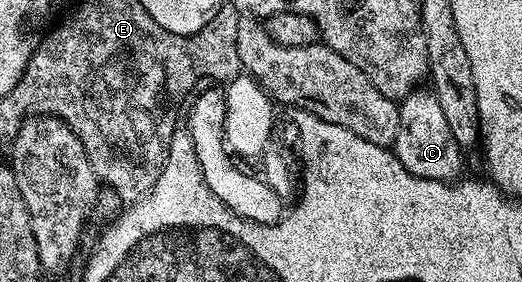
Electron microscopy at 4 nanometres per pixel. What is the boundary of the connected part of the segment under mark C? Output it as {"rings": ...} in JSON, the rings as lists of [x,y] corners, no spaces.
{"rings":[[[416,88],[412,94],[398,103],[398,107],[397,140],[393,147],[397,160],[401,160],[401,164],[409,168],[409,172],[413,172],[413,176],[438,182],[458,179],[458,174],[463,170],[464,151],[453,136],[435,93],[427,88]]]}

